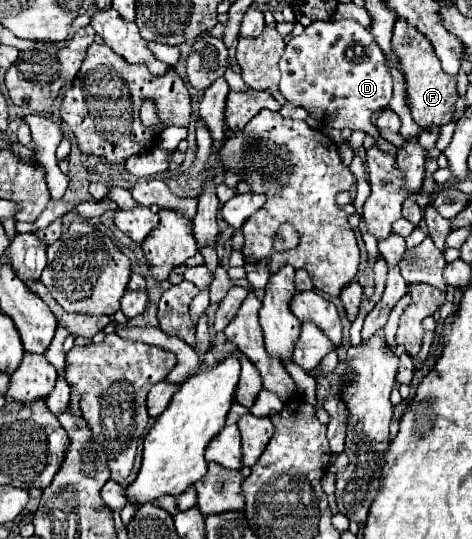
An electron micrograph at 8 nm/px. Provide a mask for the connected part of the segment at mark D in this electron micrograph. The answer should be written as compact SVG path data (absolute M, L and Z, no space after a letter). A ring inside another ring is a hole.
M353 19L315 21L287 43L279 69L279 89L289 103L301 105L309 113L321 113L333 129L349 127L351 131L359 129L369 133L381 151L396 154L397 148L379 136L377 127L371 125L371 115L387 107L393 97L393 79L385 65L385 55L373 41L369 29Z

